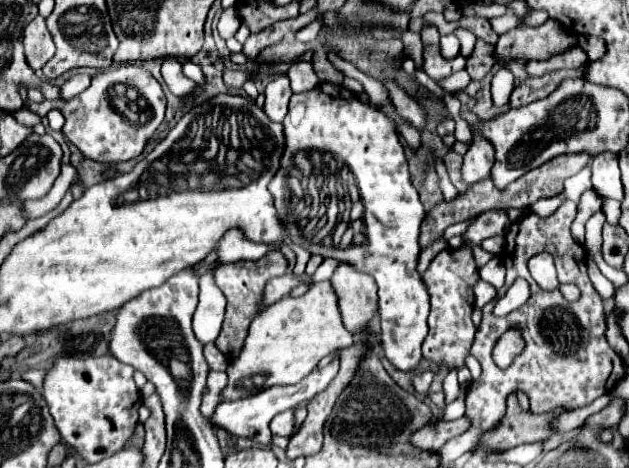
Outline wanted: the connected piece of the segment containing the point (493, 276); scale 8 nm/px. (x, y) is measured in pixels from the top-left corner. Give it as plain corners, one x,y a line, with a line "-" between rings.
497,257
491,259
479,270
479,276
481,276
481,280
489,282
491,286
495,286
499,290
503,286
503,280
505,280
506,276
506,268
503,261

